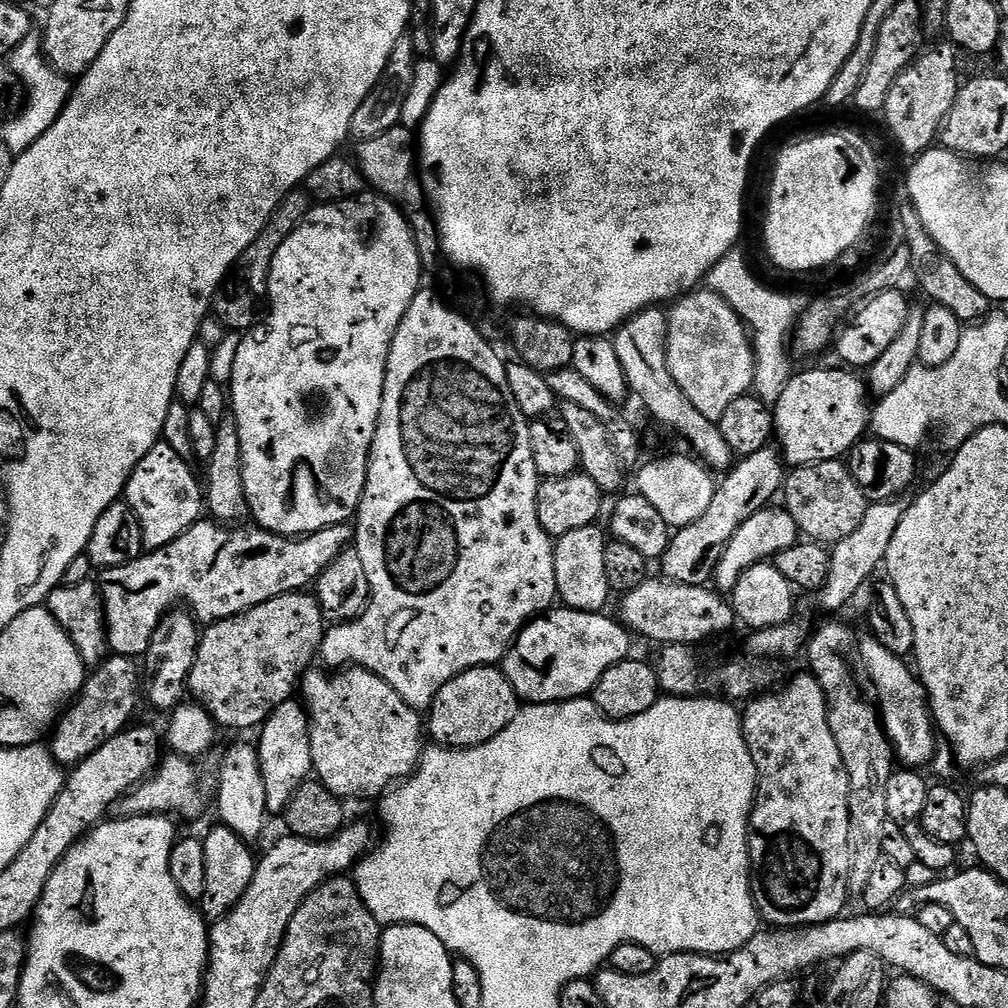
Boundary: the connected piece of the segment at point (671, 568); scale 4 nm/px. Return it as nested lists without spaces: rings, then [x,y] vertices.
[[[769,446],[758,450],[758,454],[739,457],[723,473],[721,480],[724,481],[720,480],[715,485],[715,492],[706,512],[697,521],[675,529],[662,557],[663,575],[676,584],[707,585],[713,579],[716,564],[722,558],[723,550],[734,537],[735,531],[748,518],[769,507],[775,501],[772,500],[775,496],[777,499],[781,495],[785,475],[784,457],[775,447]]]

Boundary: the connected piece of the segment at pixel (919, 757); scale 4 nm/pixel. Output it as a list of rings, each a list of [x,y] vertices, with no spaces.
[[[868,634],[861,644],[859,641],[858,656],[859,652],[860,660],[864,663],[873,686],[876,687],[875,699],[878,701],[878,711],[884,722],[884,732],[888,735],[889,743],[892,744],[895,759],[901,765],[913,770],[931,765],[932,757],[938,751],[936,745],[938,732],[934,727],[928,694],[924,690],[924,685],[920,683],[917,673],[909,665],[908,669],[904,665],[907,663],[901,657],[886,650],[886,646],[882,646],[882,642],[878,642],[875,635]]]

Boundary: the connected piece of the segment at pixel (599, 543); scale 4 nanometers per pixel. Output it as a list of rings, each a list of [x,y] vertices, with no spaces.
[[[599,525],[582,527],[577,530],[570,530],[570,533],[560,536],[553,545],[555,554],[555,584],[557,595],[567,608],[578,609],[580,612],[601,613],[609,598],[612,598],[612,591],[606,577],[605,546],[608,541],[605,529]]]

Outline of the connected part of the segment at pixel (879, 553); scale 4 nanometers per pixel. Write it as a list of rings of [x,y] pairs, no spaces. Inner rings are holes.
[[[904,498],[895,500],[877,500],[869,503],[866,514],[862,514],[862,523],[854,534],[842,538],[842,542],[831,545],[828,579],[815,593],[814,598],[820,603],[824,614],[840,614],[844,607],[860,592],[860,587],[871,578],[883,565],[886,550],[890,550],[890,542],[894,538],[894,530],[902,523],[908,512],[909,501]]]

